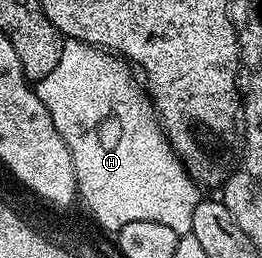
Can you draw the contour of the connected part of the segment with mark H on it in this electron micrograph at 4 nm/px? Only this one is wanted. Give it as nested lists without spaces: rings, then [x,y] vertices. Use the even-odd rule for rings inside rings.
[[[66,39],[62,45],[60,61],[56,61],[56,69],[52,69],[52,73],[48,73],[48,77],[37,80],[36,90],[40,101],[44,101],[48,113],[52,117],[52,125],[56,125],[64,145],[68,145],[74,172],[78,178],[78,193],[82,195],[85,210],[94,214],[95,221],[104,230],[110,231],[110,233],[117,233],[124,225],[128,225],[128,221],[156,221],[160,225],[168,225],[168,229],[175,231],[178,236],[190,234],[192,213],[196,213],[196,205],[200,198],[200,188],[191,179],[190,174],[186,172],[186,168],[182,166],[181,159],[179,159],[178,154],[166,139],[166,134],[162,132],[162,124],[159,123],[158,116],[154,114],[154,105],[150,101],[150,96],[146,94],[146,88],[140,82],[139,76],[132,70],[131,64],[119,56],[103,51],[101,47],[92,46],[91,43],[82,43],[78,39]]]

